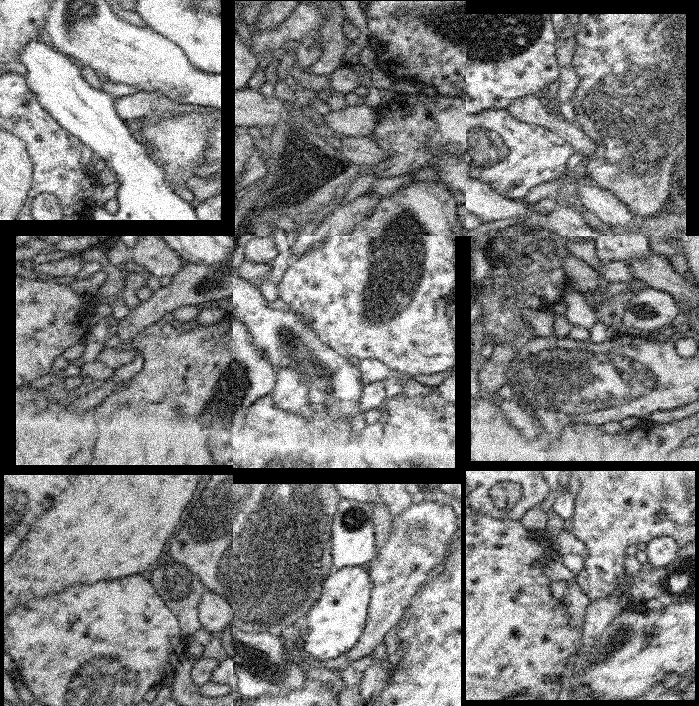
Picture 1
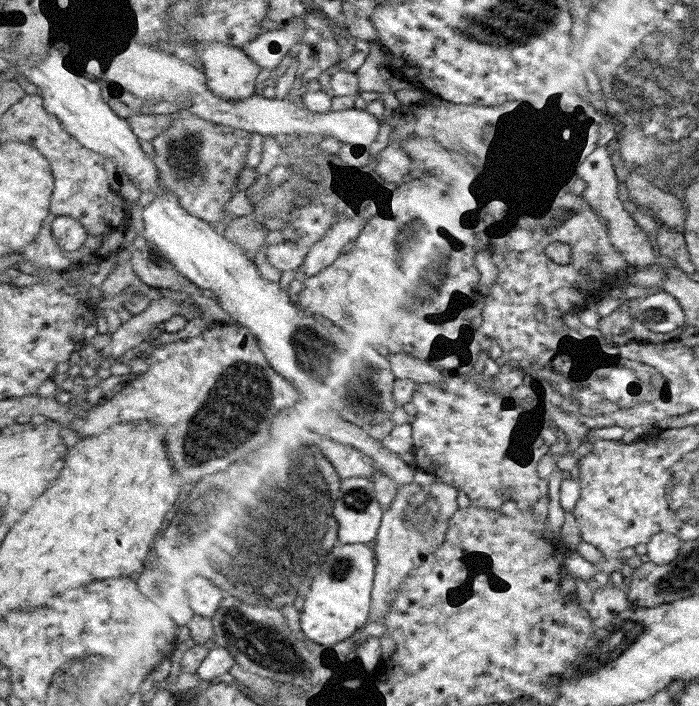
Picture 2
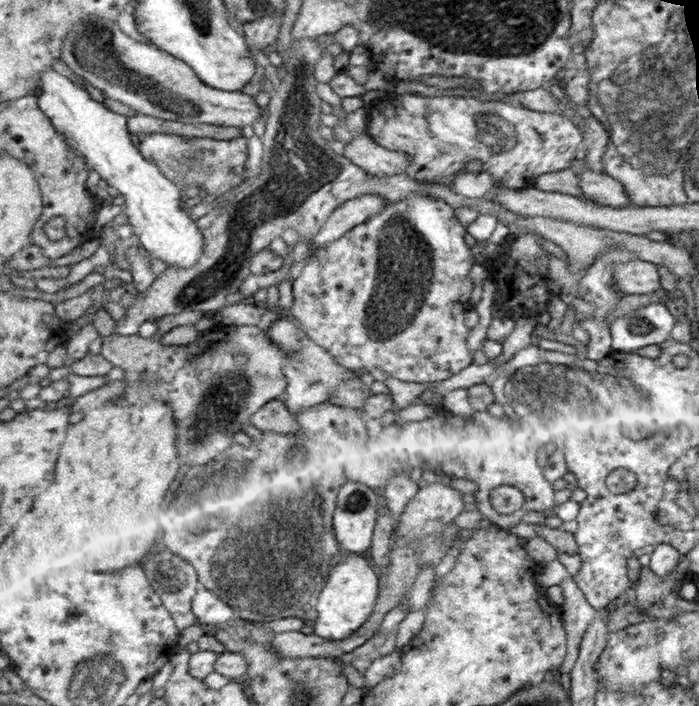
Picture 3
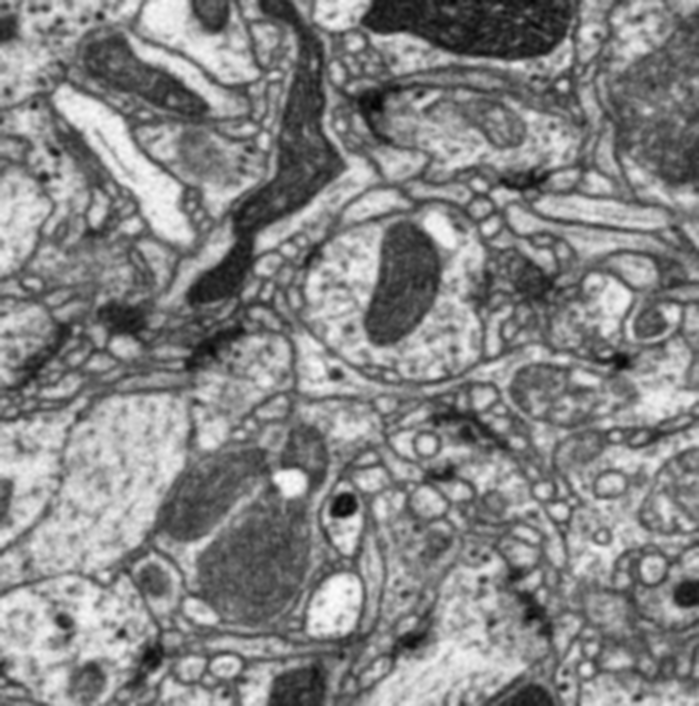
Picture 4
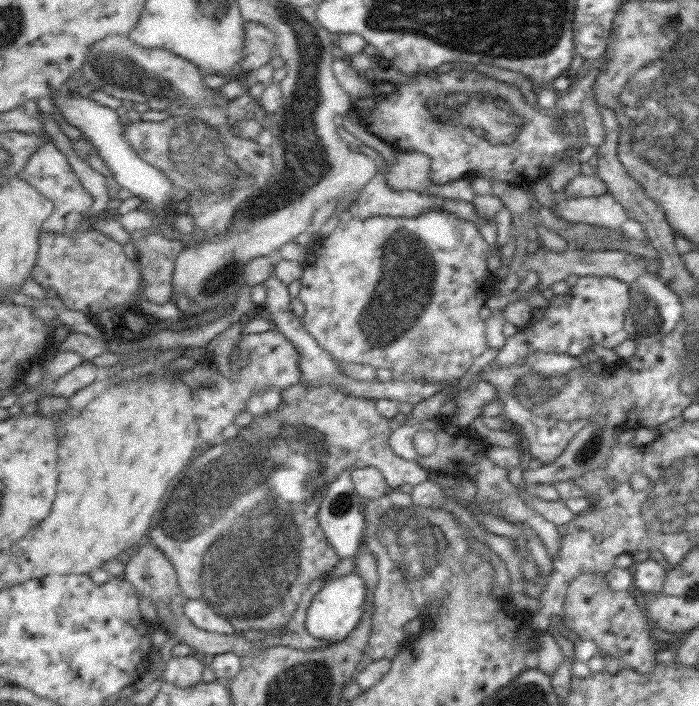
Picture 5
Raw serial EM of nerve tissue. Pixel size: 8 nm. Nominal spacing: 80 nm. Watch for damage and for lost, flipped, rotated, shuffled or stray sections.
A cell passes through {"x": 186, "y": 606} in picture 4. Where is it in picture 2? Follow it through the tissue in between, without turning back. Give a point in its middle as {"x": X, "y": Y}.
{"x": 206, "y": 597}

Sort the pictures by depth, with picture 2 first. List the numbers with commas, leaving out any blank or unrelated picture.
2, 1, 3, 4, 5

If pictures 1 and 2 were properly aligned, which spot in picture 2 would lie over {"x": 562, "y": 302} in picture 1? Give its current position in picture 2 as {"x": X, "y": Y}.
{"x": 571, "y": 308}

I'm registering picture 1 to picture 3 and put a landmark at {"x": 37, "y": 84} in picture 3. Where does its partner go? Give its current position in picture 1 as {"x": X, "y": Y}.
{"x": 25, "y": 65}

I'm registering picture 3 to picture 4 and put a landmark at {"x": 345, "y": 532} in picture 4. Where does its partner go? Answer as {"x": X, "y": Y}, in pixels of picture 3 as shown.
{"x": 355, "y": 530}

